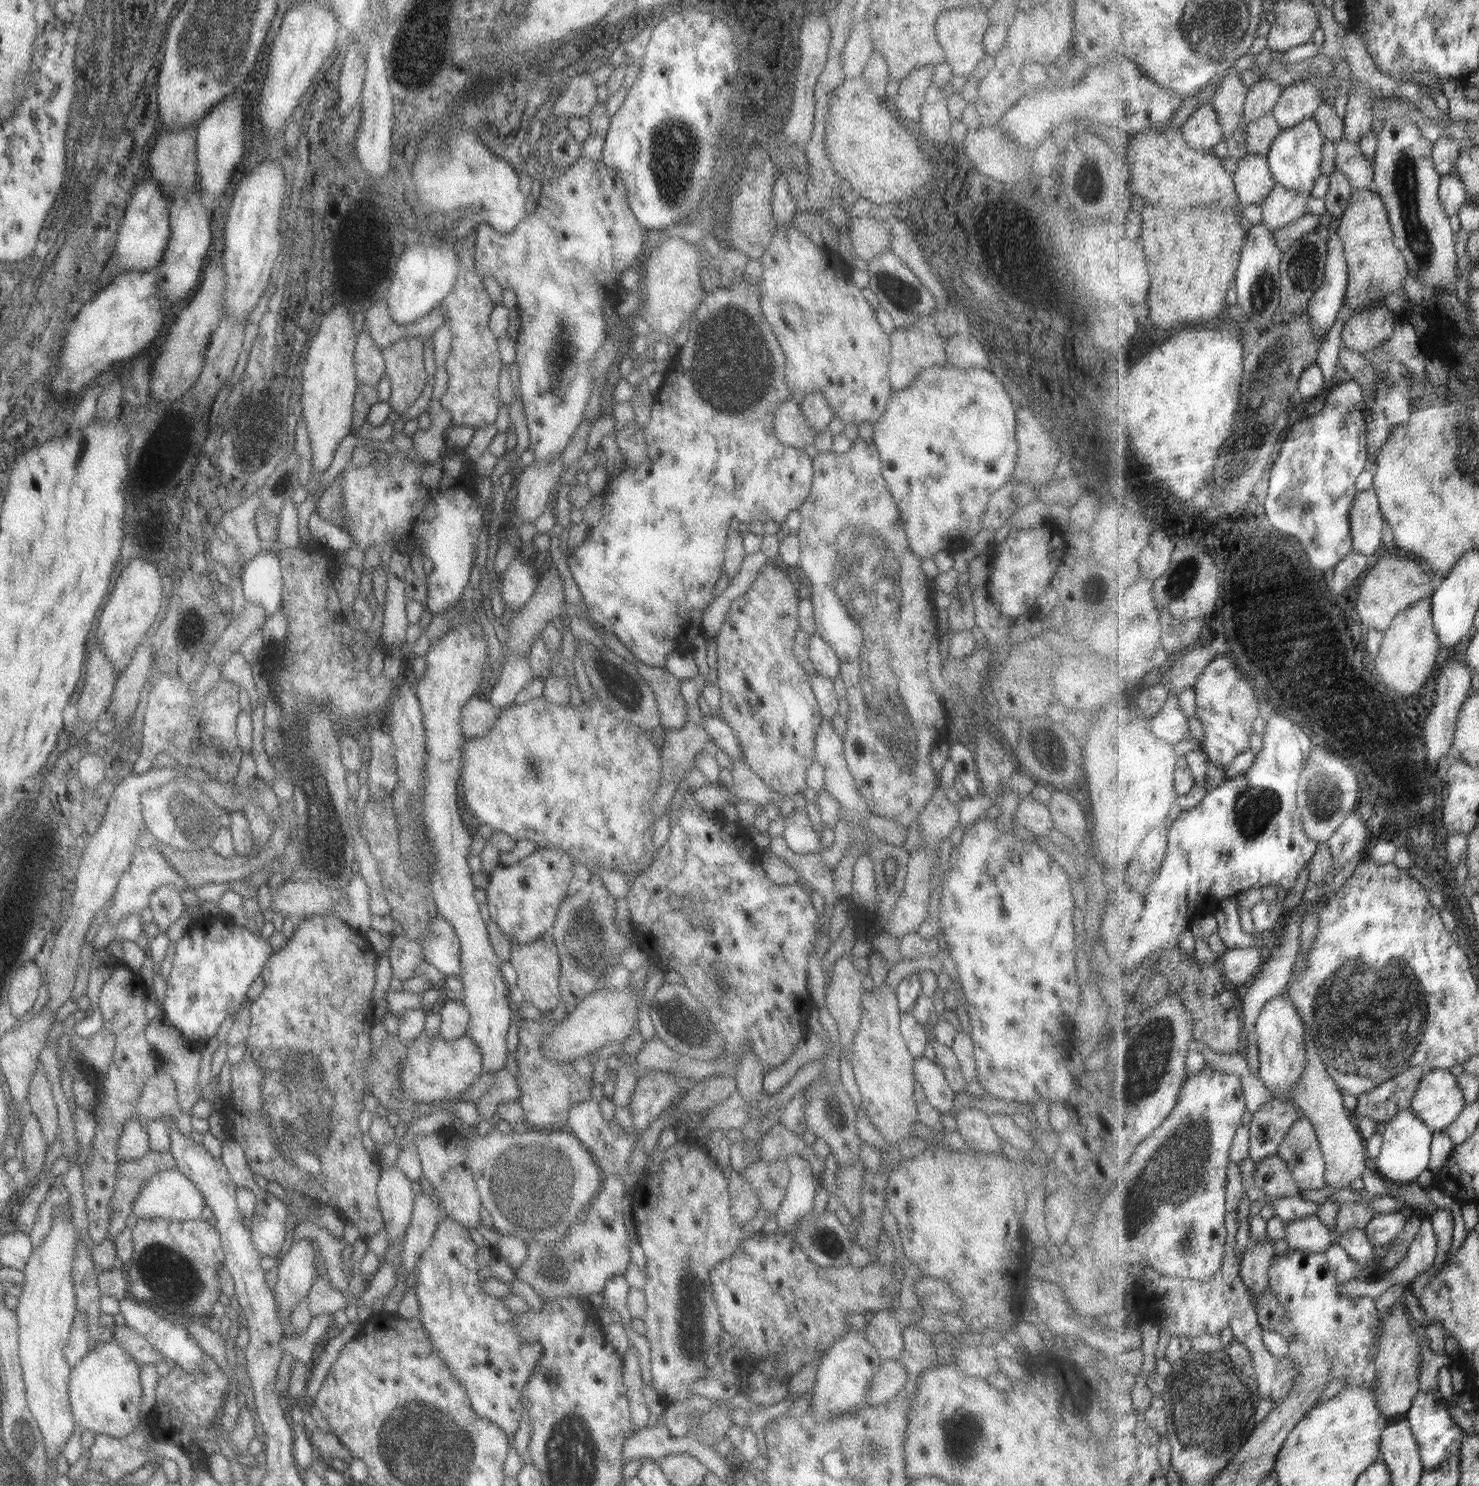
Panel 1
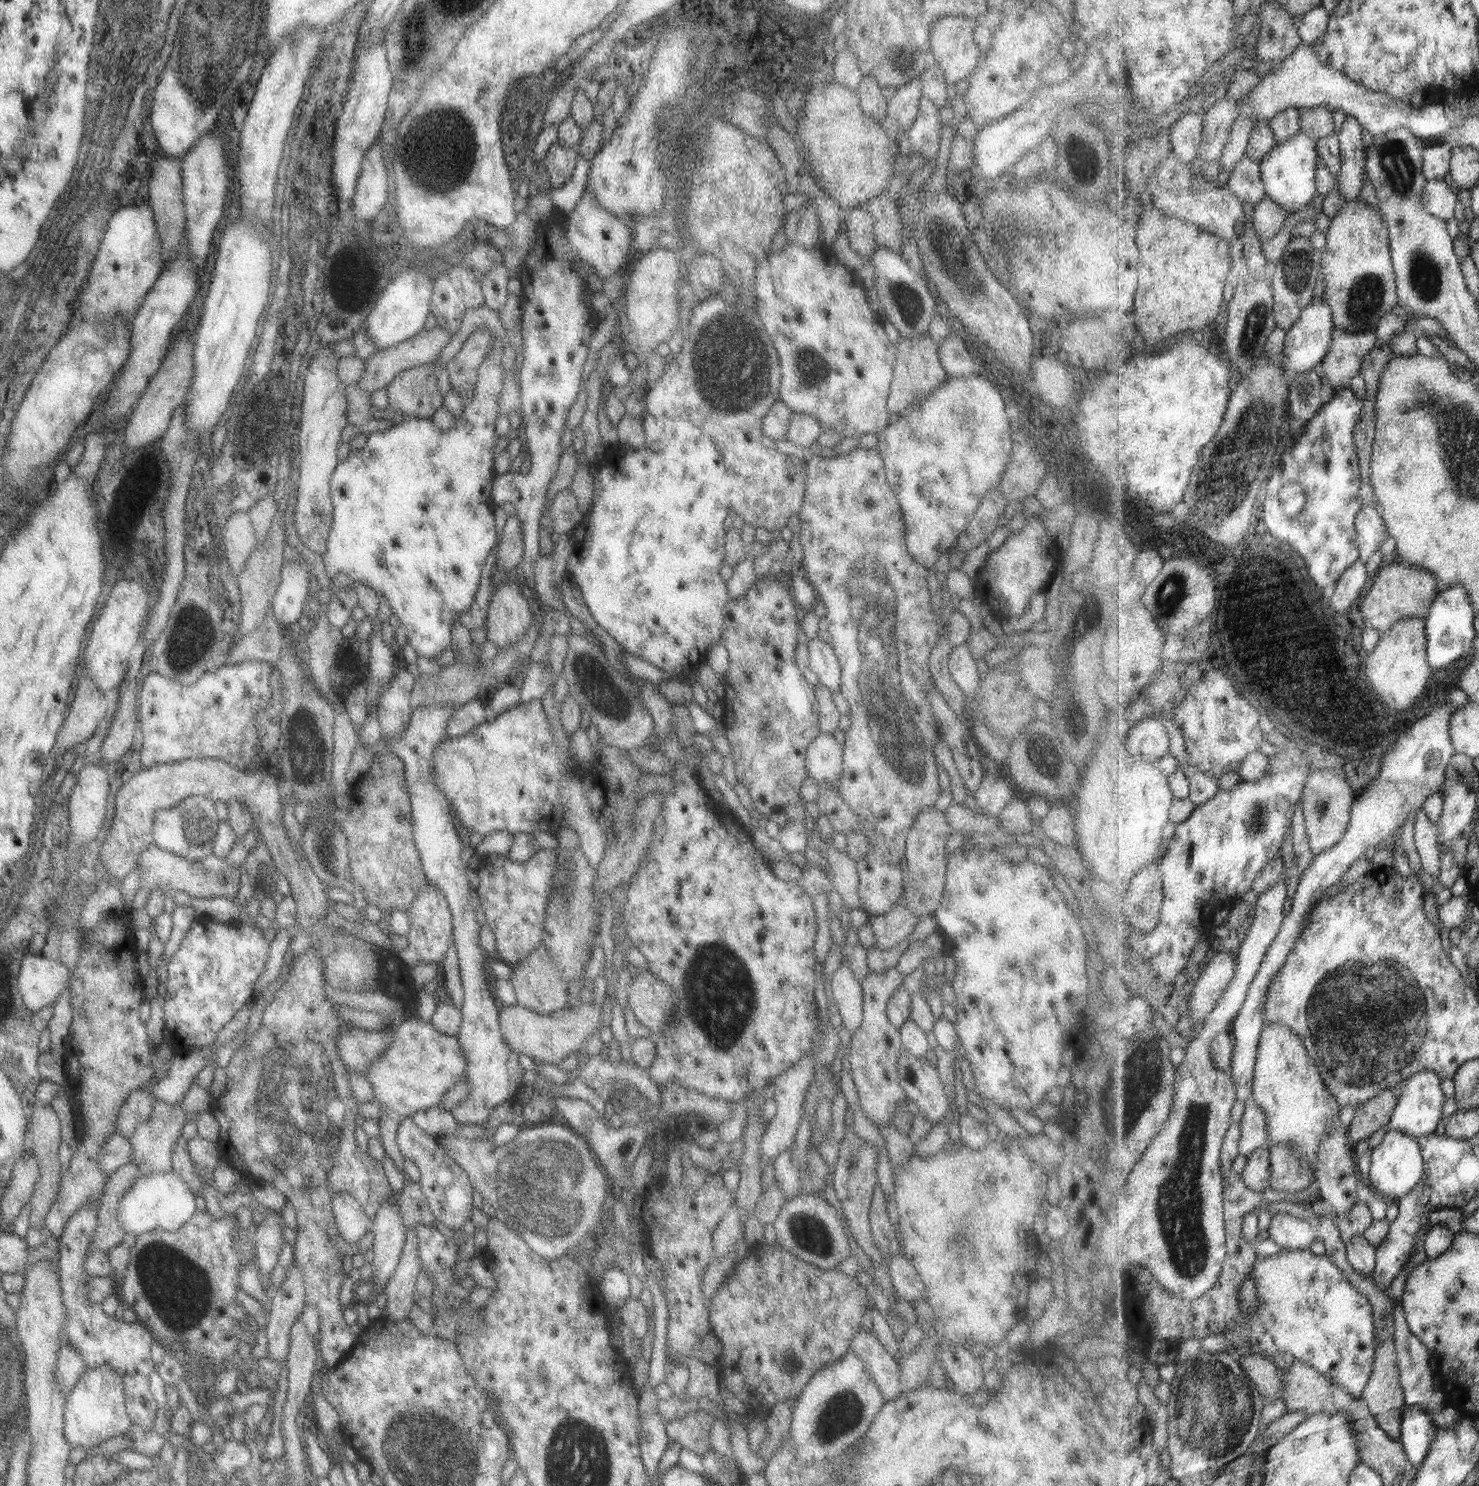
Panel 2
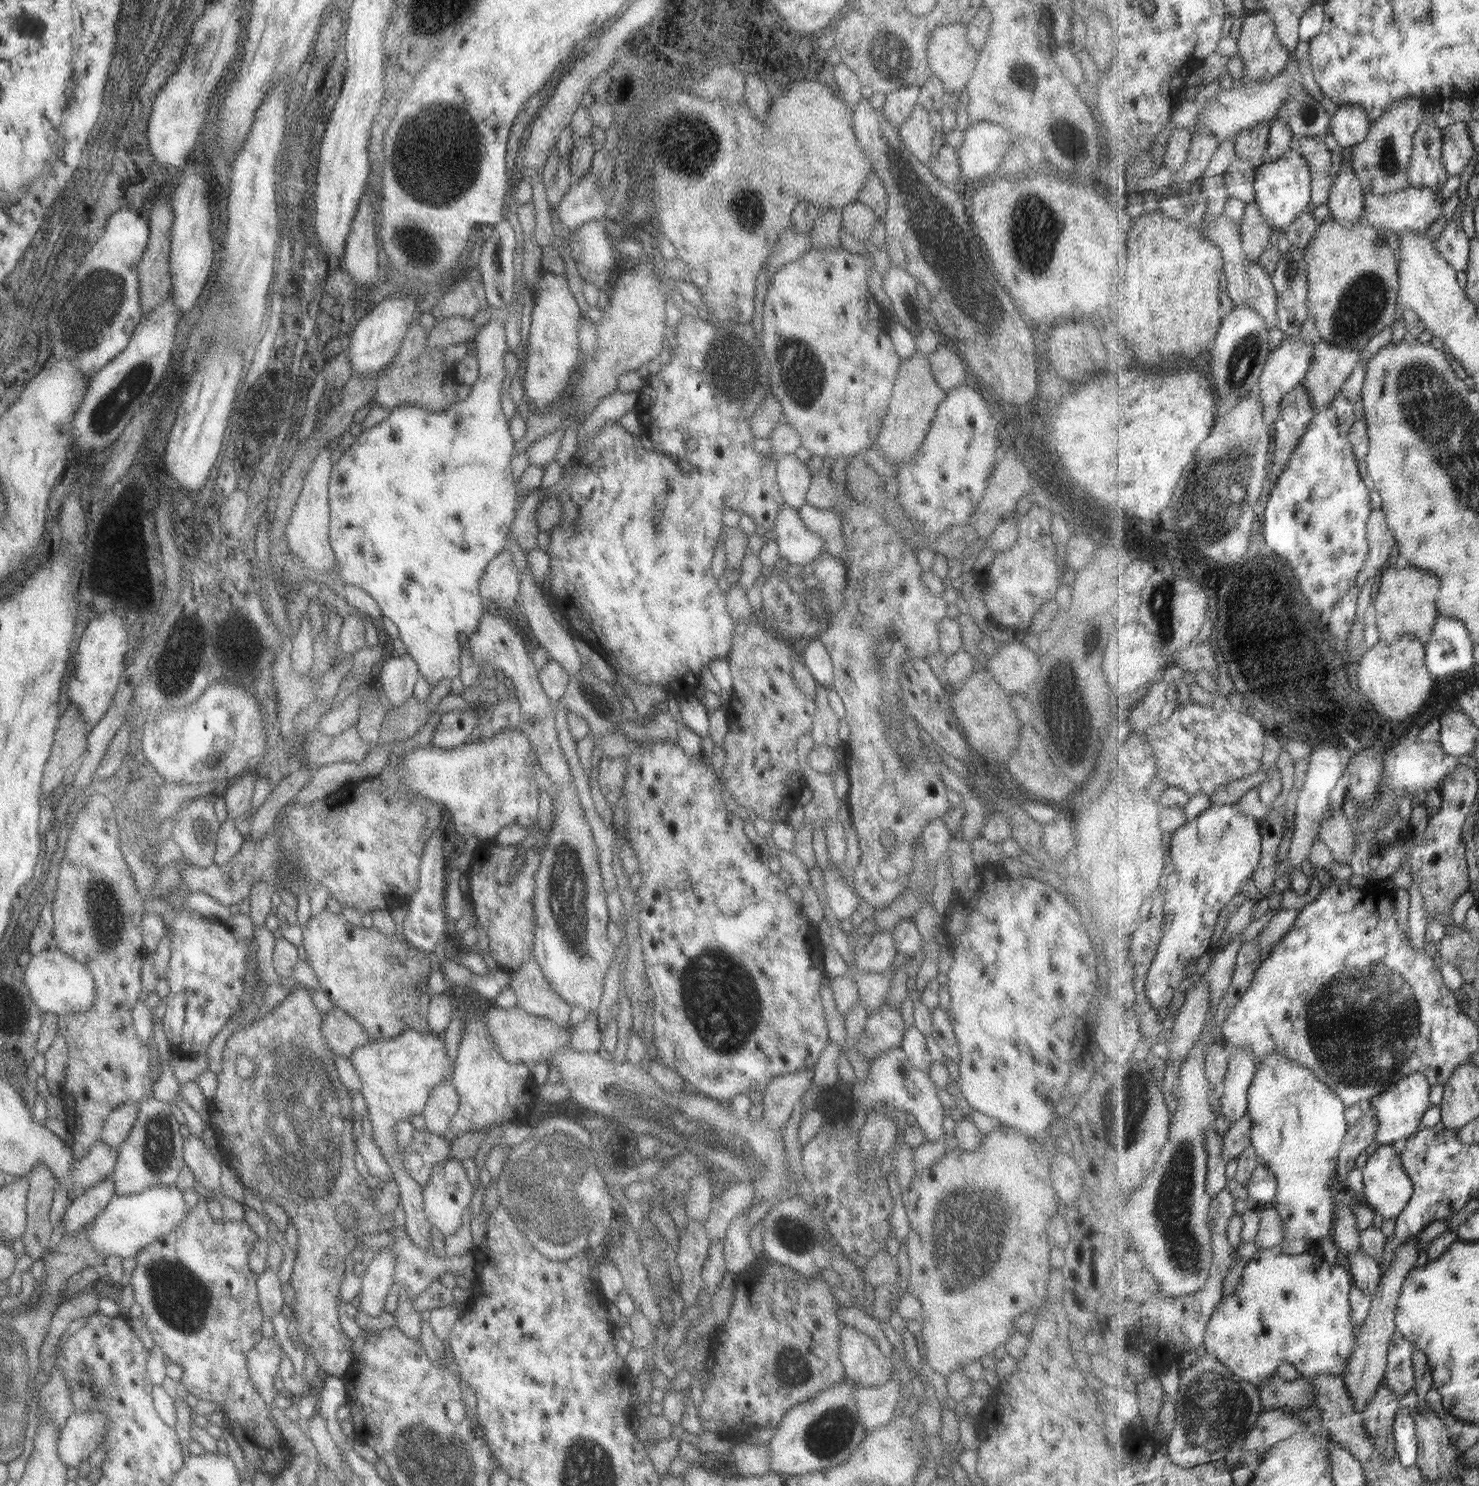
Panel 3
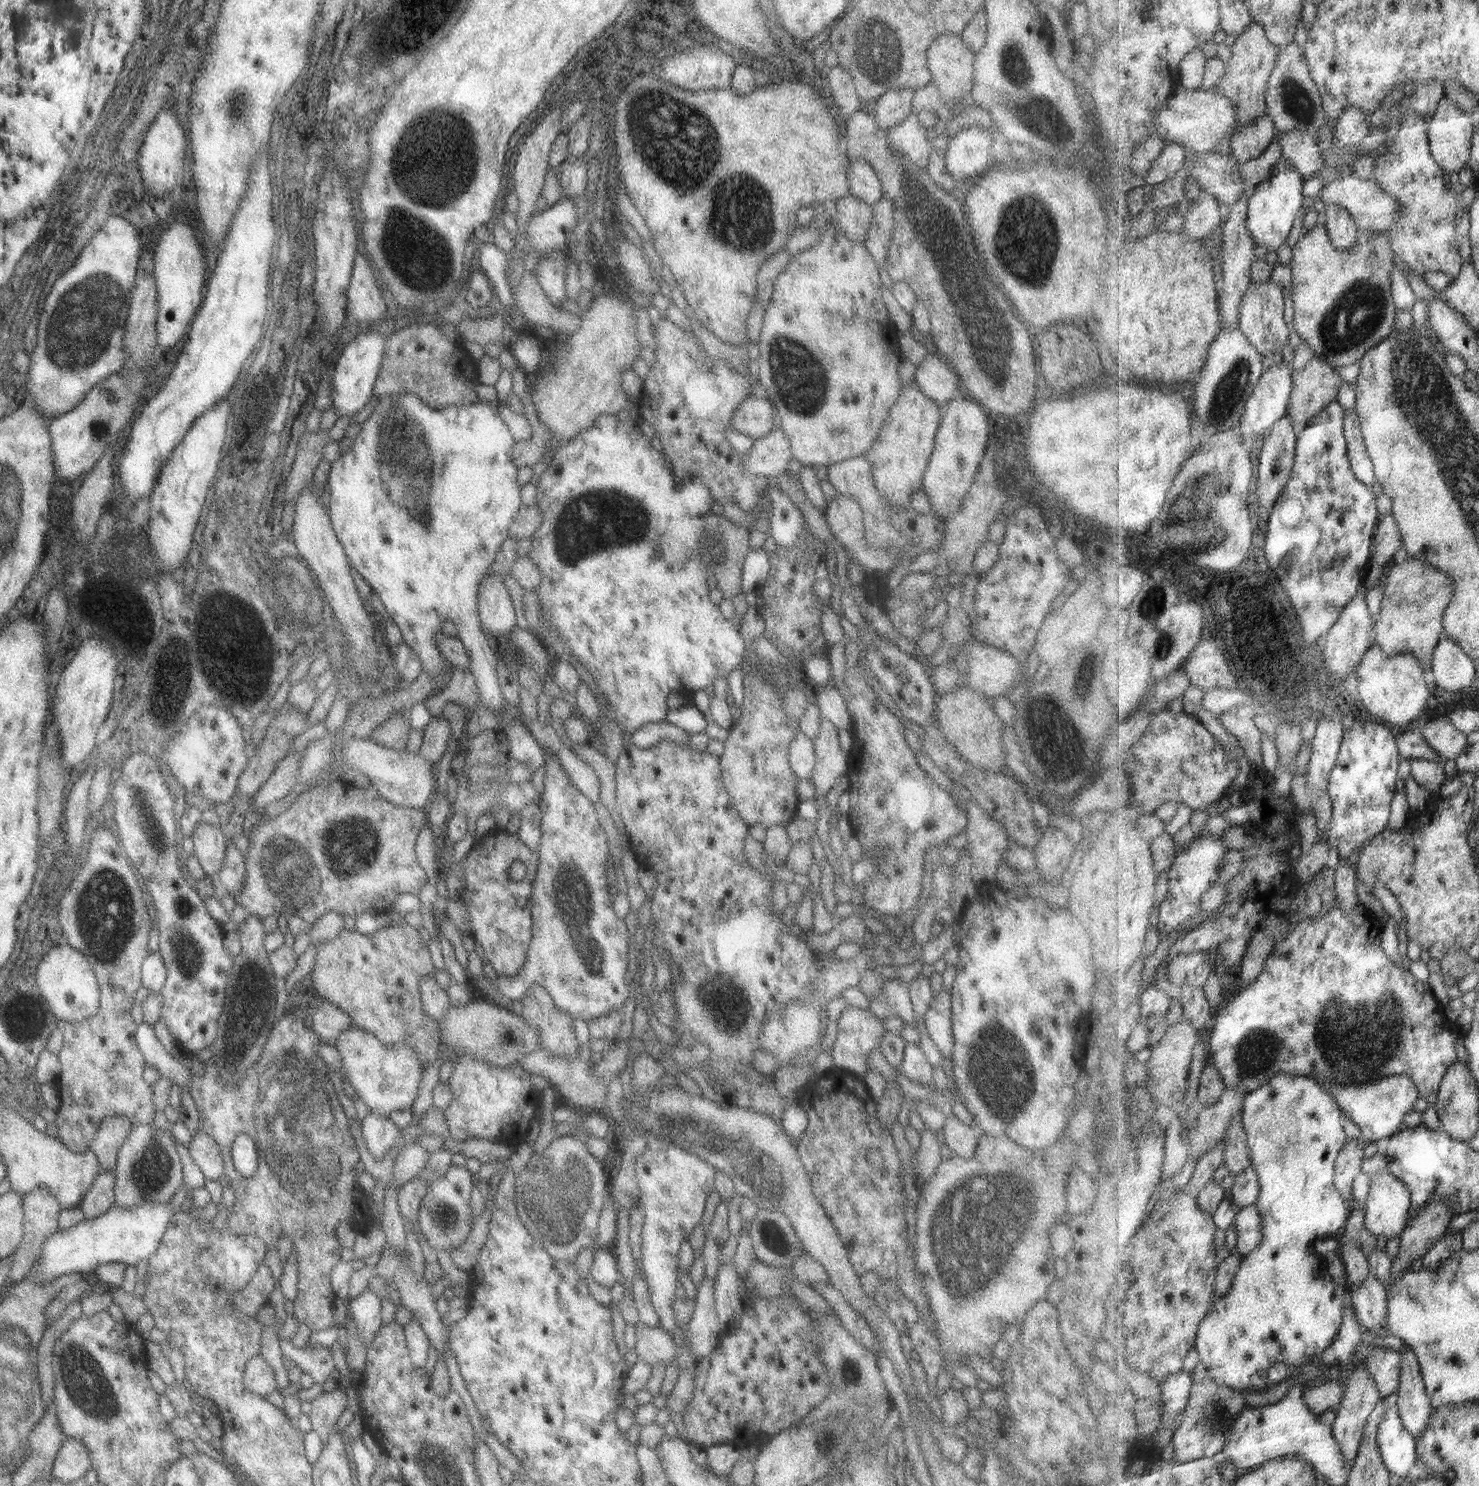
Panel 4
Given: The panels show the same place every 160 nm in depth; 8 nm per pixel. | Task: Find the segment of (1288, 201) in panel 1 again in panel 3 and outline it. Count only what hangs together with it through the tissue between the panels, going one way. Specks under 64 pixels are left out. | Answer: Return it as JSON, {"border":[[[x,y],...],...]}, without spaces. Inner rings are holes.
{"border":[[[1256,201],[1246,203],[1243,217],[1239,222],[1242,247],[1251,262],[1260,260],[1260,256],[1269,245],[1269,236],[1273,232],[1272,226],[1261,214],[1261,209]]]}

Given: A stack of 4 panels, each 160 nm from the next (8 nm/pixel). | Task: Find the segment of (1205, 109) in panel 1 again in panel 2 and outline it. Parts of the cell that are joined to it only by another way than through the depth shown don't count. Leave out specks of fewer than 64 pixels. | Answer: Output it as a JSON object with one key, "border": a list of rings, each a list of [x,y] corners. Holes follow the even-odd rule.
{"border":[[[1193,109],[1180,118],[1170,128],[1170,139],[1172,152],[1180,160],[1189,162],[1197,156],[1197,148],[1201,146],[1203,140],[1202,114]]]}

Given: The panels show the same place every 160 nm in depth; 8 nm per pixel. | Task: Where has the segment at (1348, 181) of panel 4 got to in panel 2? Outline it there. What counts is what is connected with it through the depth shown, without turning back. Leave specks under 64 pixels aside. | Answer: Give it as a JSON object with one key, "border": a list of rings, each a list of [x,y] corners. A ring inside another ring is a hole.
{"border":[[[1443,179],[1428,181],[1420,196],[1424,210],[1441,220],[1451,220],[1455,216],[1455,206],[1459,205],[1457,193]]]}

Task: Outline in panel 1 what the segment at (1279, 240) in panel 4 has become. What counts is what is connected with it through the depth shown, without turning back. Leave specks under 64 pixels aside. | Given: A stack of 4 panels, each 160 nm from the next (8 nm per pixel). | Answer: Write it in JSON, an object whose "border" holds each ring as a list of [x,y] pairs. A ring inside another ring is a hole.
{"border":[[[1308,118],[1293,128],[1283,129],[1273,141],[1267,156],[1276,184],[1296,194],[1311,196],[1315,182],[1322,173],[1323,145],[1326,141],[1326,136],[1314,118]]]}

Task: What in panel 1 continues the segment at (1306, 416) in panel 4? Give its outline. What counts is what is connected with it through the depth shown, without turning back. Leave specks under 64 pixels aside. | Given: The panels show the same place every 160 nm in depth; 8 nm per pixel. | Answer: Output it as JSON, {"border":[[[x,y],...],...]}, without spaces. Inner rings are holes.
{"border":[[[1377,303],[1375,307],[1363,308],[1361,313],[1354,313],[1354,315],[1344,323],[1344,329],[1340,336],[1341,347],[1346,346],[1351,350],[1363,354],[1375,350],[1380,344],[1388,341],[1393,336],[1397,326],[1397,317],[1398,315],[1389,310],[1383,303]]]}

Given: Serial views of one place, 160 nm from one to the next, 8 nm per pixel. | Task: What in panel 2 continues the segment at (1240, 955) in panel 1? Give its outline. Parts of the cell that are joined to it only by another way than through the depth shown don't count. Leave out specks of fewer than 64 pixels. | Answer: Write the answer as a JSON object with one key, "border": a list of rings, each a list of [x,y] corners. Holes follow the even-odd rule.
{"border":[[[1217,952],[1201,970],[1187,1000],[1194,1022],[1202,1023],[1217,1006],[1235,976],[1236,958],[1232,952]]]}

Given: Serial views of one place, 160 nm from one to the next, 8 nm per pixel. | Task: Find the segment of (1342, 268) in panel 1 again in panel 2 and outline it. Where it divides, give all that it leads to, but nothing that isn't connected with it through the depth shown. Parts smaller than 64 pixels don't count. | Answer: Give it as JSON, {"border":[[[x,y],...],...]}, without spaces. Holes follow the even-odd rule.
{"border":[[[1321,296],[1319,300],[1313,300],[1311,305],[1303,310],[1296,324],[1285,334],[1284,351],[1280,357],[1283,358],[1283,367],[1287,371],[1287,376],[1294,377],[1297,373],[1309,372],[1322,365],[1329,352],[1332,334],[1335,330],[1333,318],[1333,311],[1327,305],[1325,296]]]}

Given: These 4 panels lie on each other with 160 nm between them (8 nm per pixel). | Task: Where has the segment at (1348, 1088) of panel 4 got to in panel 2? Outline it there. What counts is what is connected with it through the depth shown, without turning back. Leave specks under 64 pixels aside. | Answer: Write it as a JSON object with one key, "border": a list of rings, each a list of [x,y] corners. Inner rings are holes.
{"border":[[[1422,1070],[1410,1076],[1400,1084],[1400,1095],[1397,1108],[1392,1114],[1390,1123],[1386,1126],[1386,1130],[1400,1130],[1409,1136],[1429,1136],[1435,1134],[1435,1128],[1439,1126],[1443,1118],[1443,1102],[1445,1102],[1445,1093],[1441,1088],[1443,1078],[1436,1072]]]}

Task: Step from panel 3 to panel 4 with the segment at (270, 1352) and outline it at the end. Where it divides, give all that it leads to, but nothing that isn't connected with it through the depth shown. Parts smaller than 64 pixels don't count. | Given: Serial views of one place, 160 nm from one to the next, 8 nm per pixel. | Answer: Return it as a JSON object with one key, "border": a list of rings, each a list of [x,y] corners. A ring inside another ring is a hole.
{"border":[[[256,1354],[247,1359],[244,1364],[243,1389],[257,1397],[269,1396],[271,1392],[277,1390],[272,1368],[262,1359],[262,1356]]]}

